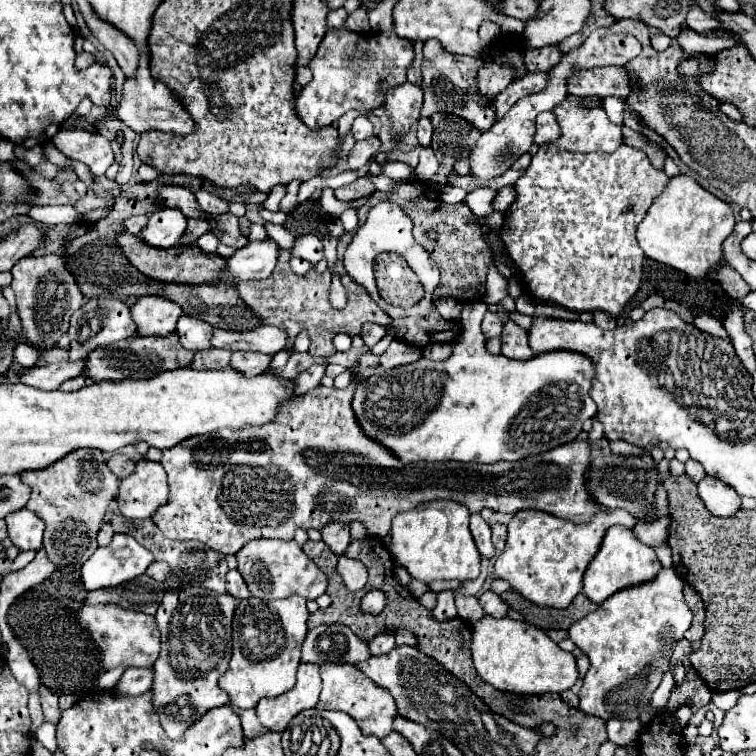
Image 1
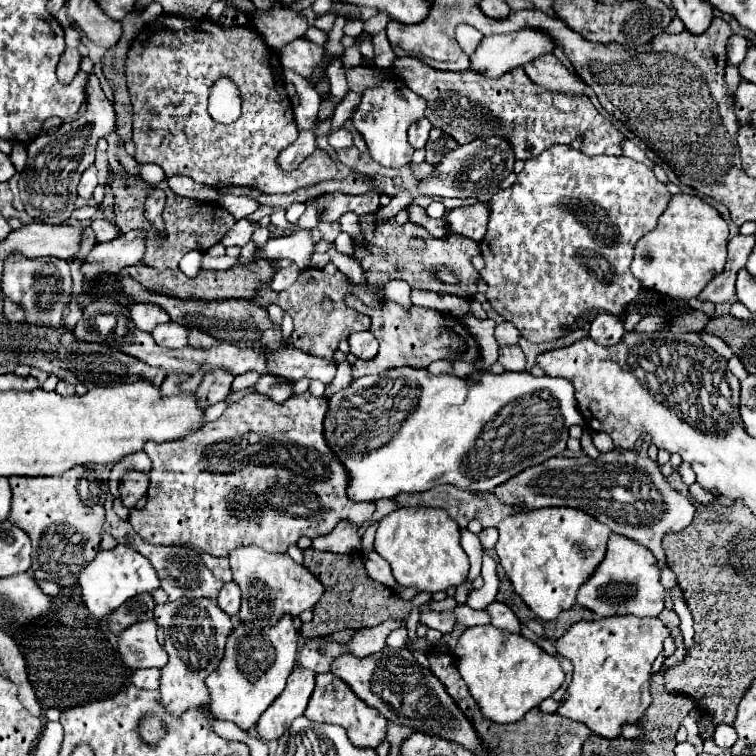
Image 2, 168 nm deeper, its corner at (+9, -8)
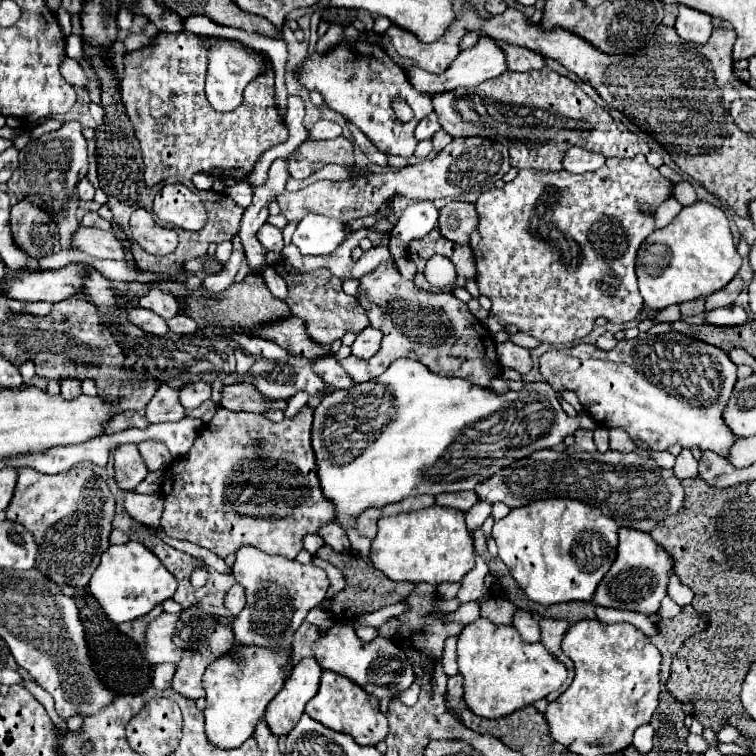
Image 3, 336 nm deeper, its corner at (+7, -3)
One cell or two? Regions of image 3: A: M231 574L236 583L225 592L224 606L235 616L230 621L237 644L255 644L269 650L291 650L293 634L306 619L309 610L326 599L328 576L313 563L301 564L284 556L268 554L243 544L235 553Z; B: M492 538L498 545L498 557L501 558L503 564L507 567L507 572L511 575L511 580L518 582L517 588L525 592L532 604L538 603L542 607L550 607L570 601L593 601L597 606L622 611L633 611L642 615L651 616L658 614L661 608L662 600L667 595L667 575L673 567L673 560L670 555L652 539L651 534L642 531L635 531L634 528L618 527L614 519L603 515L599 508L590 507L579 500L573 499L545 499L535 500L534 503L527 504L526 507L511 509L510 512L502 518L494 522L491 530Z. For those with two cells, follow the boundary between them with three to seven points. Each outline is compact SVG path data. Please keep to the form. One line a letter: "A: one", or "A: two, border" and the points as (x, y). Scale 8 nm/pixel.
A: two, border (236, 583), (238, 582), (244, 590), (245, 603), (235, 616)
B: two, border (619, 527), (617, 529), (618, 541), (614, 559), (594, 589), (592, 594), (593, 600)

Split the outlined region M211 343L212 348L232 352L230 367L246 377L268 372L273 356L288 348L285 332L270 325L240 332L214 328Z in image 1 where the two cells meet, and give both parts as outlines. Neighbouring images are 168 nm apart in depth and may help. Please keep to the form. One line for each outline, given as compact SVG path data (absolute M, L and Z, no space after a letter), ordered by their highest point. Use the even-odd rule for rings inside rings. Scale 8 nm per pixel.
M270 325L240 332L214 328L211 343L212 348L229 352L258 352L271 356L288 348L285 332Z
M232 352L230 367L244 373L246 377L256 377L270 370L273 356L258 352Z

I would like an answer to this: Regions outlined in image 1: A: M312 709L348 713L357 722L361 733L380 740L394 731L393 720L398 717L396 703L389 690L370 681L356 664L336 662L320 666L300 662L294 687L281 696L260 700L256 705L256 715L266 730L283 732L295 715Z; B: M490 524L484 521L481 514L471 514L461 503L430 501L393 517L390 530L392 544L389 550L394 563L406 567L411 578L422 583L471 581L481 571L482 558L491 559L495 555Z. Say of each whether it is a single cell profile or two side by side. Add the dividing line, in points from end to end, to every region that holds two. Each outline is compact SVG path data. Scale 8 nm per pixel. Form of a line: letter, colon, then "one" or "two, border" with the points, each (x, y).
A: two, border (320, 666), (321, 689), (315, 703), (315, 708)
B: two, border (471, 514), (469, 516), (469, 530), (477, 552), (482, 557)

